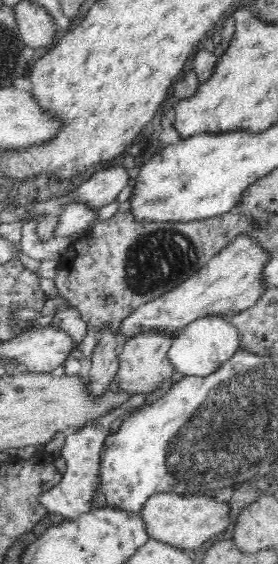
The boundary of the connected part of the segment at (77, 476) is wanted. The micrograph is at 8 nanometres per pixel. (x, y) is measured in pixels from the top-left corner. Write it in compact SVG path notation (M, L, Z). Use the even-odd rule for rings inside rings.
M87 425L85 428L70 431L66 434L65 444L61 448L61 458L66 463L65 472L60 481L49 490L39 495L38 501L47 514L55 514L59 520L75 521L83 514L90 513L94 505L92 498L96 493L97 483L100 482L100 452L105 440L111 436L109 427L96 428Z

